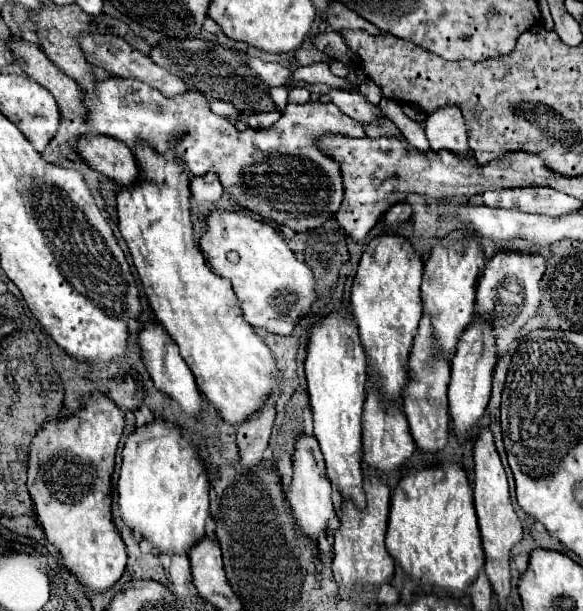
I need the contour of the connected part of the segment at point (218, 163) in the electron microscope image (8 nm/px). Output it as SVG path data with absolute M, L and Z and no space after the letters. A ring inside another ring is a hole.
M109 78L105 82L97 82L97 96L85 96L85 106L89 110L89 126L99 134L117 138L125 142L129 148L137 144L145 144L159 154L165 154L169 146L175 150L175 160L183 164L191 176L203 176L207 172L215 172L221 180L225 196L229 202L243 206L251 214L255 214L263 222L275 222L289 226L293 232L307 232L321 228L339 208L343 200L343 176L337 160L317 148L317 142L325 134L341 134L341 136L365 136L363 126L353 118L345 116L331 102L307 102L293 104L289 102L283 116L271 128L247 128L239 132L227 118L217 116L209 110L207 98L201 92L185 92L173 98L163 96L153 86L143 84L131 78ZM185 126L183 134L177 134L177 128Z

